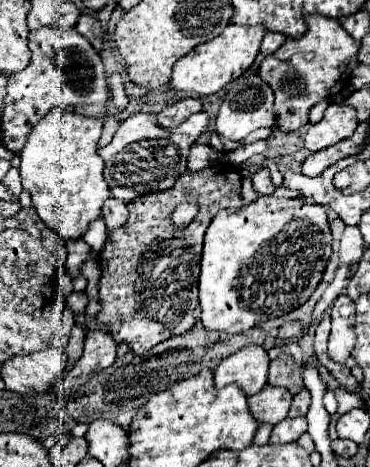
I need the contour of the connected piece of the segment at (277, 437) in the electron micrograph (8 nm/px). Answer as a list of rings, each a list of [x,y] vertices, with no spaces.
[[[285,418],[283,422],[279,422],[273,432],[271,432],[271,444],[289,444],[289,442],[297,442],[299,436],[307,432],[307,420],[305,418]]]

